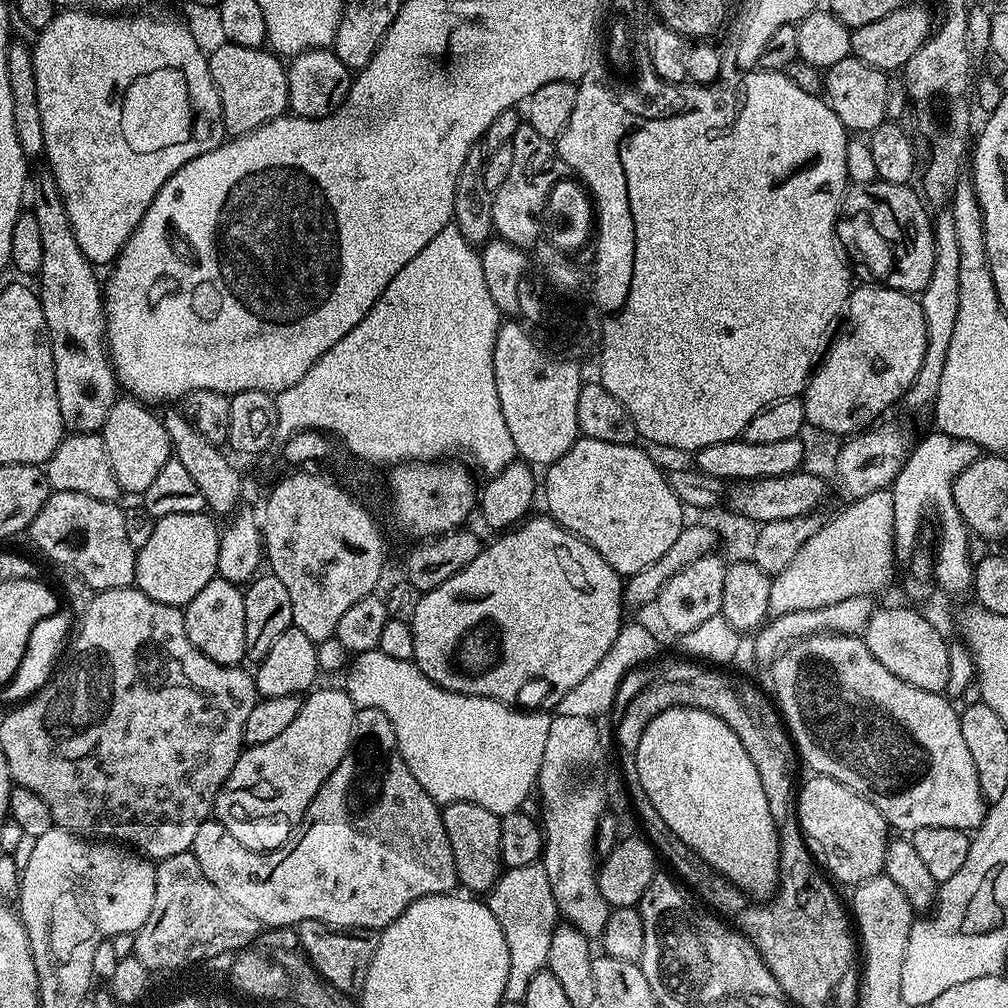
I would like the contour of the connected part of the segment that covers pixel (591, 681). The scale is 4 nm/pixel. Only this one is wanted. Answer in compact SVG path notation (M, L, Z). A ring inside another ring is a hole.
M625 623L620 629L618 638L614 638L614 646L606 650L602 662L598 662L598 666L594 666L594 670L590 670L590 674L586 674L586 678L582 678L582 682L574 686L574 690L570 690L555 701L555 715L593 719L610 713L612 703L615 701L615 692L623 676L632 669L641 667L645 662L651 661L657 655L655 652L656 640L652 637L650 629L643 628L640 624Z

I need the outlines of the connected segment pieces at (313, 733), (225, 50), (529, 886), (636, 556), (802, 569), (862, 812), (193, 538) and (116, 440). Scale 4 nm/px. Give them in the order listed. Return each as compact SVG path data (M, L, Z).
M343 687L319 688L303 697L298 718L278 738L241 751L234 770L216 795L215 819L250 850L272 852L291 838L310 802L352 744L356 705Z
M220 42L213 52L207 53L207 57L208 72L222 102L224 130L229 137L244 136L289 111L288 69L275 52L267 47L251 48Z
M540 862L518 866L501 871L496 885L486 894L488 908L498 918L498 926L502 926L502 935L506 938L506 950L510 950L510 975L506 977L505 1001L510 1005L519 1005L526 994L526 986L534 974L545 971L550 954L550 938L554 938L554 930L558 923L558 911L554 896L550 892L549 879Z
M589 436L578 438L562 458L547 465L545 472L548 473L542 476L542 504L544 500L547 515L598 550L622 578L638 574L638 570L646 570L646 566L658 562L686 527L685 505L668 485L667 475L660 473L659 466L636 444L598 442Z
M887 488L878 490L874 494L866 494L866 498L845 503L844 509L833 520L829 519L794 554L790 566L786 570L772 576L770 586L769 613L772 616L781 616L794 610L818 610L822 606L834 606L834 602L844 602L846 598L855 596L871 597L872 592L880 592L892 580L892 571L896 568L898 557L896 543L894 542L894 498Z
M812 774L807 778L809 780L804 785L801 783L798 788L796 819L800 822L800 829L804 832L804 841L808 844L808 849L811 850L816 863L826 869L827 875L833 881L841 880L849 886L864 884L870 878L881 875L890 839L890 826L885 822L878 806L874 806L874 802L850 790L850 786L829 776Z
M209 513L170 514L157 519L154 532L136 553L135 587L163 605L183 608L217 573L219 525Z
M135 398L117 399L116 405L110 410L102 429L106 454L110 458L110 466L114 470L114 478L118 478L118 486L121 493L143 493L154 482L154 478L161 472L162 466L166 466L168 460L173 459L172 443L168 432L164 429L164 421L159 415L151 412L151 407L145 406Z

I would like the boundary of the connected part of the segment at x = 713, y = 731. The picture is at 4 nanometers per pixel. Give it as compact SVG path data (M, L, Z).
M701 708L662 710L662 714L658 714L646 726L646 730L642 734L642 742L638 742L636 747L636 777L638 782L642 782L642 790L646 790L648 804L654 806L654 810L658 810L662 822L666 822L666 826L670 826L670 830L674 834L678 834L678 838L682 838L682 842L686 842L686 846L690 846L696 851L715 872L722 874L745 897L764 896L760 898L768 898L775 893L780 882L780 833L776 831L776 823L770 814L770 806L766 802L766 790L762 790L762 778L757 761L750 754L746 754L746 746L742 746L738 734L734 734L734 730L730 730L730 726L726 726L726 722L722 722L722 718Z

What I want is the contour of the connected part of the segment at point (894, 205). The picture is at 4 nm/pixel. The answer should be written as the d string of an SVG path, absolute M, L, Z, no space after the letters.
M875 179L868 184L849 183L844 191L843 211L847 214L858 214L858 210L866 210L870 218L874 218L874 230L879 230L886 240L896 244L896 256L900 256L900 272L892 276L887 287L906 292L920 294L930 282L935 264L935 234L933 217L928 217L929 205L922 199L921 193L908 184L895 184L882 179Z

